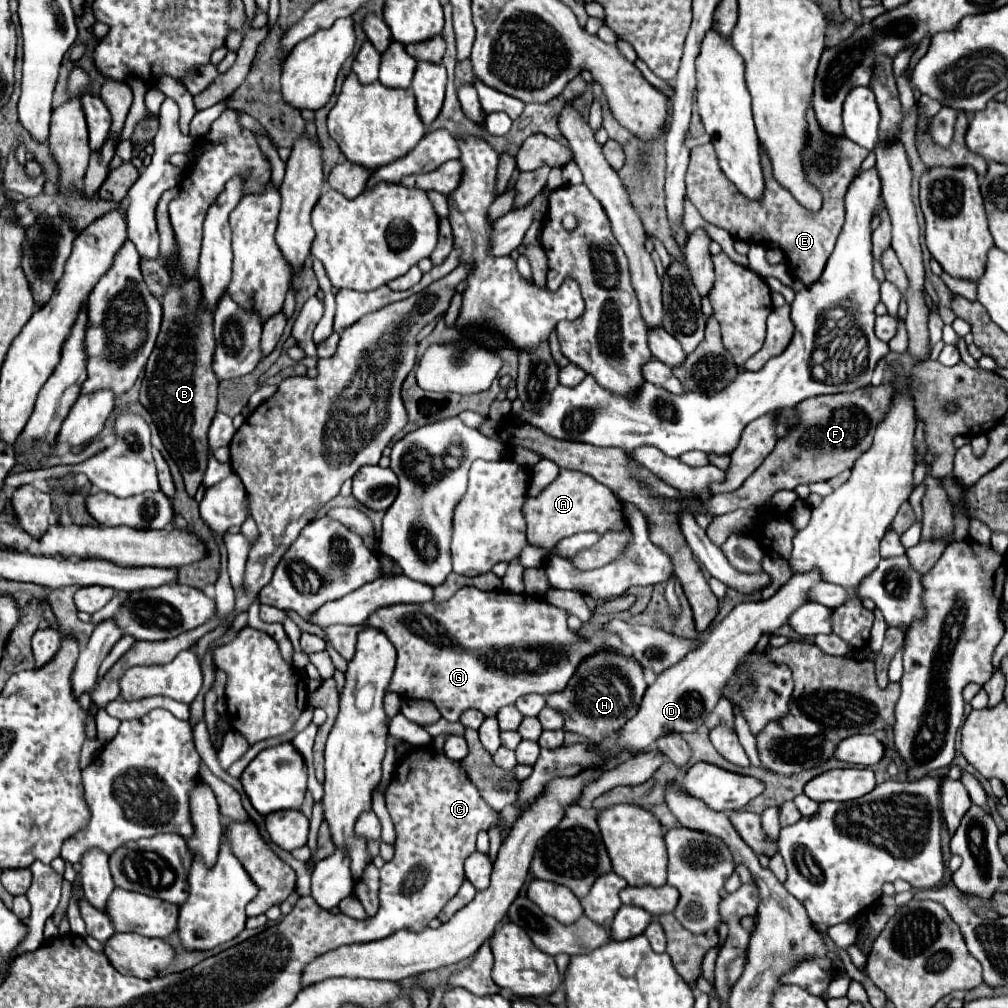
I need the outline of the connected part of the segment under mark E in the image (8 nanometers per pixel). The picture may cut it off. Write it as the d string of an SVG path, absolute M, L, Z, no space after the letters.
M813 109L809 119L811 119L811 139L809 149L803 155L807 163L807 179L811 179L811 183L815 183L815 187L819 187L823 195L823 211L815 215L811 215L811 211L803 211L803 207L795 203L793 195L789 195L789 191L783 191L783 187L775 183L771 175L771 163L763 151L761 151L763 171L767 171L769 177L763 203L749 203L749 199L743 199L743 195L739 195L739 191L731 187L731 181L723 175L723 171L719 171L719 163L715 159L715 149L711 147L711 143L697 145L691 149L691 163L685 179L687 199L697 207L697 211L703 215L705 221L729 231L733 239L741 239L747 243L749 241L779 243L785 259L789 259L789 269L793 277L797 277L803 283L813 283L823 273L823 267L829 255L833 253L833 247L845 221L845 201L843 201L845 193L849 189L855 171L869 155L867 149L859 147L857 143L851 143L847 137L827 139L827 135L823 135L823 131L819 131L819 125L815 123Z

